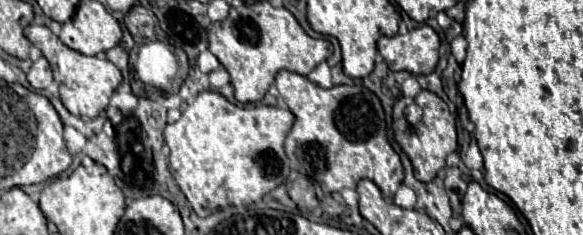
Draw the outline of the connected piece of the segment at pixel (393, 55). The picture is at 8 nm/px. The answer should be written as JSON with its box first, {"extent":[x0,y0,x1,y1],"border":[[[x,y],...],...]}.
{"extent":[377,25,439,75],"border":[[[429,25],[411,29],[407,35],[383,35],[377,47],[391,71],[429,75],[439,61],[439,35]]]}

